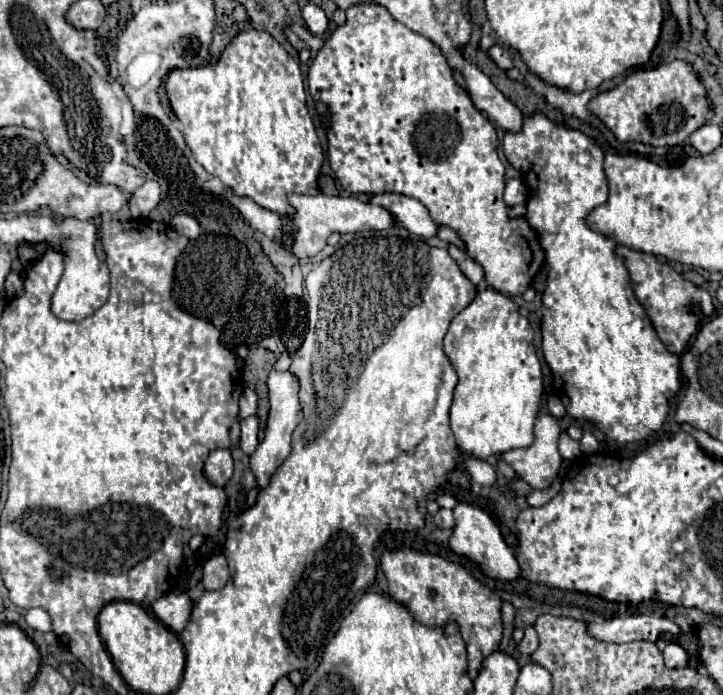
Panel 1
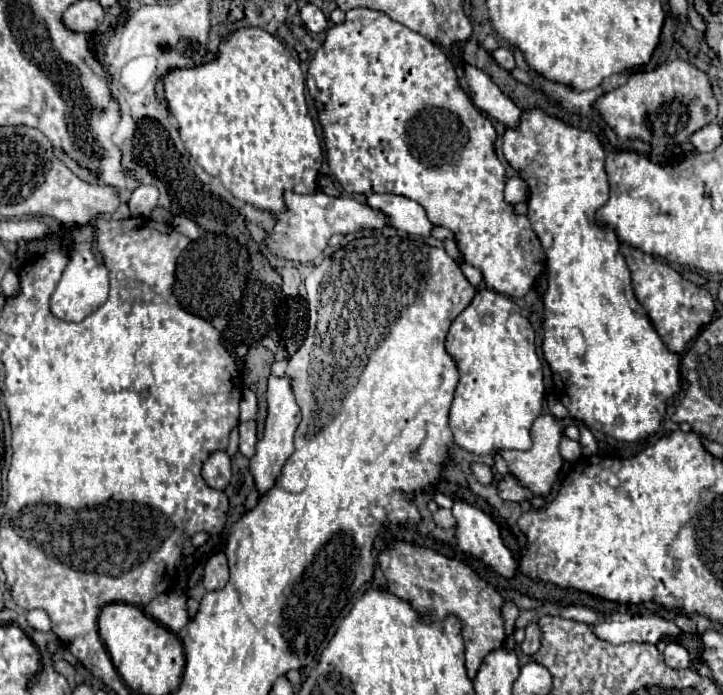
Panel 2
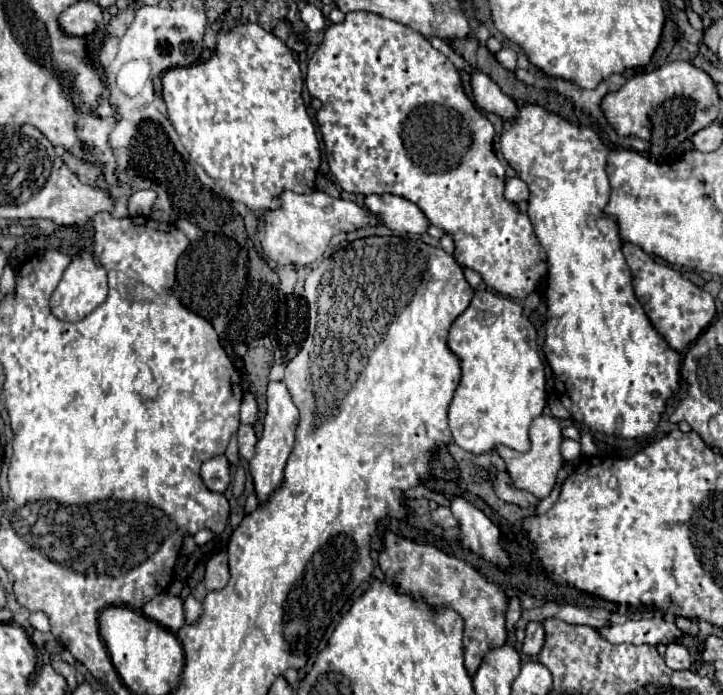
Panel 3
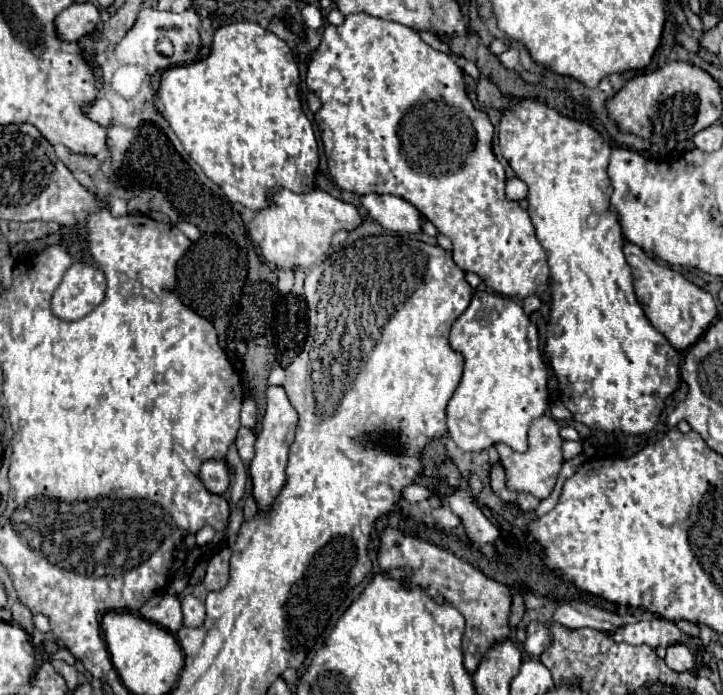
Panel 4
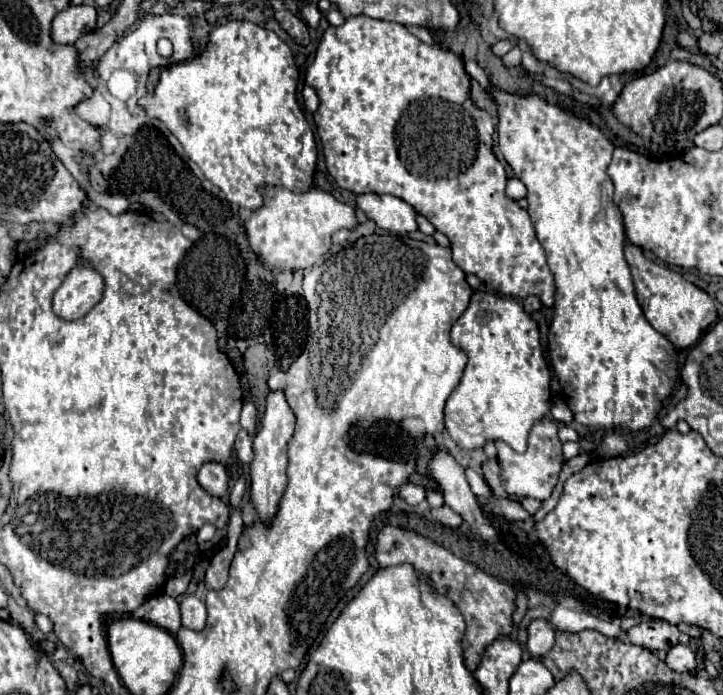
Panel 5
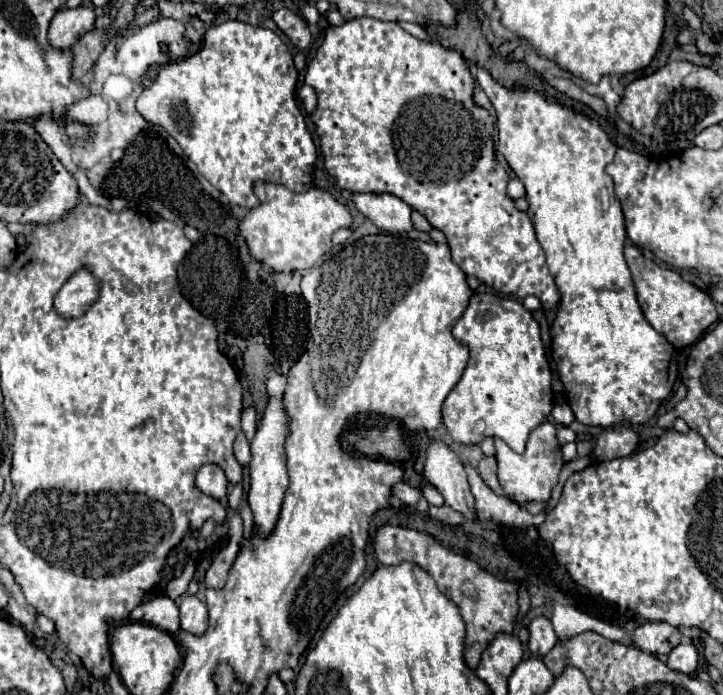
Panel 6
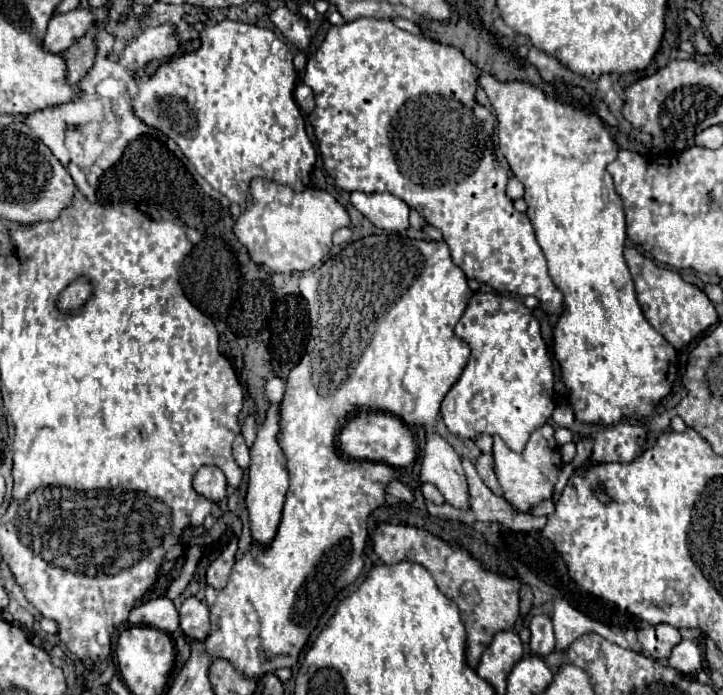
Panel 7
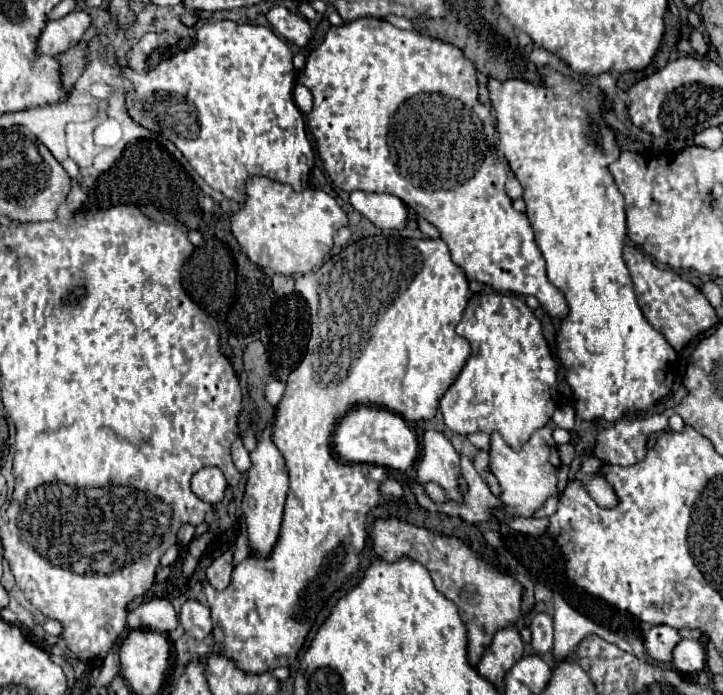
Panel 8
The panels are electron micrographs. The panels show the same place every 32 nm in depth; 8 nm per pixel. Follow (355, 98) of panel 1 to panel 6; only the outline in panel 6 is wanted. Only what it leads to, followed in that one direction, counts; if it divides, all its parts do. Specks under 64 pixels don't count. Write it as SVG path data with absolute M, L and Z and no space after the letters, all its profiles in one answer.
M368 16L352 18L352 20L344 22L342 26L330 26L326 30L320 48L316 50L316 56L306 66L304 82L310 84L318 94L318 106L312 112L312 122L316 126L316 134L320 138L320 150L322 150L322 156L326 160L324 162L326 170L336 180L336 184L340 188L350 190L350 192L376 192L376 194L388 192L388 194L402 198L408 206L412 206L422 216L426 216L434 228L444 232L444 236L448 238L448 246L452 250L452 260L464 270L466 276L476 276L480 282L484 282L486 286L490 286L496 292L506 294L506 296L516 296L516 298L526 298L530 294L538 296L544 310L556 310L558 308L560 296L556 292L554 278L548 272L544 250L536 240L534 226L532 226L528 214L518 210L514 200L506 196L508 174L506 174L504 166L496 160L496 154L494 154L494 140L492 140L494 116L490 116L488 110L474 104L474 100L472 100L474 76L470 74L466 60L456 50L444 48L438 42L422 42L422 40L414 38L412 34L408 34L406 30L402 30L400 26L396 26L396 22L382 22L382 20L368 18Z

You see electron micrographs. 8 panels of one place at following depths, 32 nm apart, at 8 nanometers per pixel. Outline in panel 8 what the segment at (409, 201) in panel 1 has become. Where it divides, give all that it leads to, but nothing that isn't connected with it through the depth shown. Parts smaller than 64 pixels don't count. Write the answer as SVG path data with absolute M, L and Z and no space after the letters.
M350 192L350 204L378 228L402 230L408 224L406 204L392 194Z

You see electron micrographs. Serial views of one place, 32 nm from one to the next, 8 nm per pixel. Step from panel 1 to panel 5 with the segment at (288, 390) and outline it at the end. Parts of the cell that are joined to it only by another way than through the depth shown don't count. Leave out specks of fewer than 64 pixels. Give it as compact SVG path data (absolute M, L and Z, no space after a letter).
M270 390L268 392L268 402L266 402L266 414L262 418L262 426L258 434L254 436L254 460L250 462L250 480L252 480L252 502L256 506L258 518L262 522L270 522L272 516L276 514L280 496L286 488L286 446L294 434L294 422L296 416L292 408L286 402L286 396L282 390Z

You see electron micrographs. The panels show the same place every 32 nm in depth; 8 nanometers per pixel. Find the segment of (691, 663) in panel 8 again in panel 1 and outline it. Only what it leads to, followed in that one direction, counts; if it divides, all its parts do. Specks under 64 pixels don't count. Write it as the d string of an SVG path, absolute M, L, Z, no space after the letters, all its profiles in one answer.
M674 642L666 644L666 648L662 650L662 654L664 654L664 662L666 662L668 668L682 668L682 666L688 664L688 656L686 656L684 648L678 646L678 644L674 644Z

